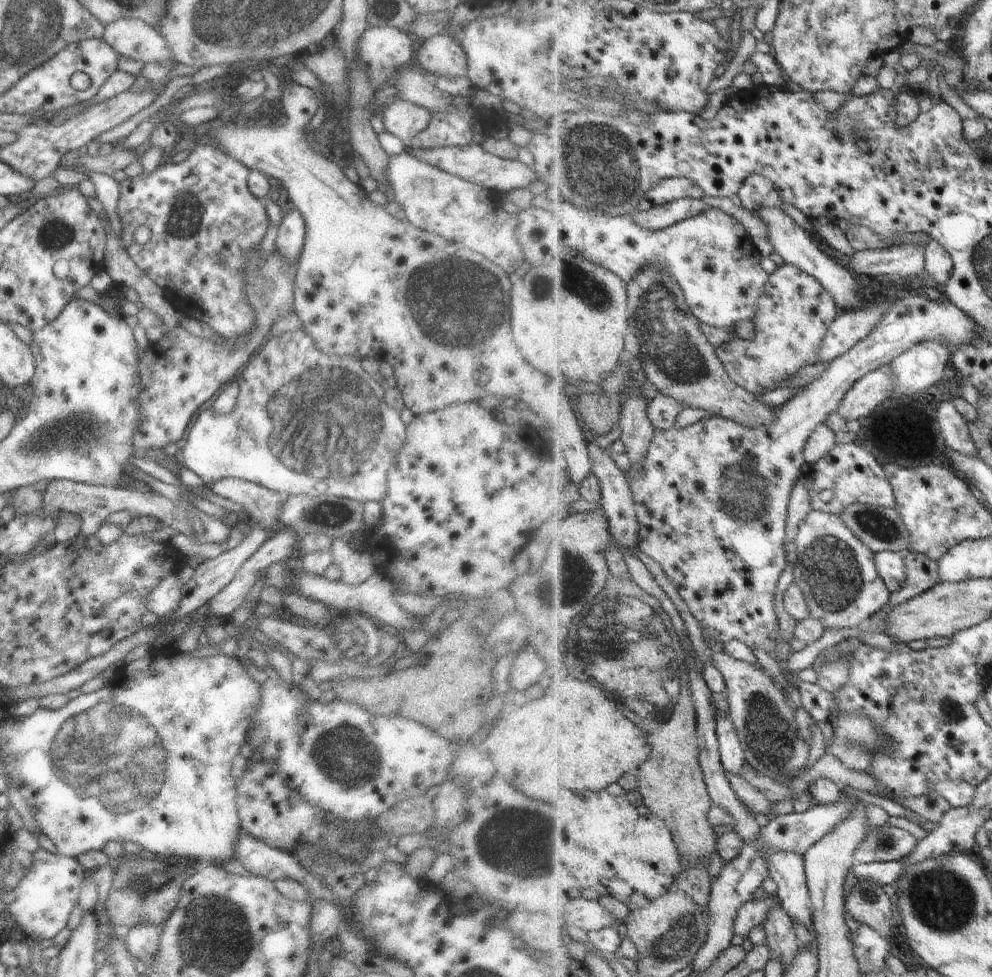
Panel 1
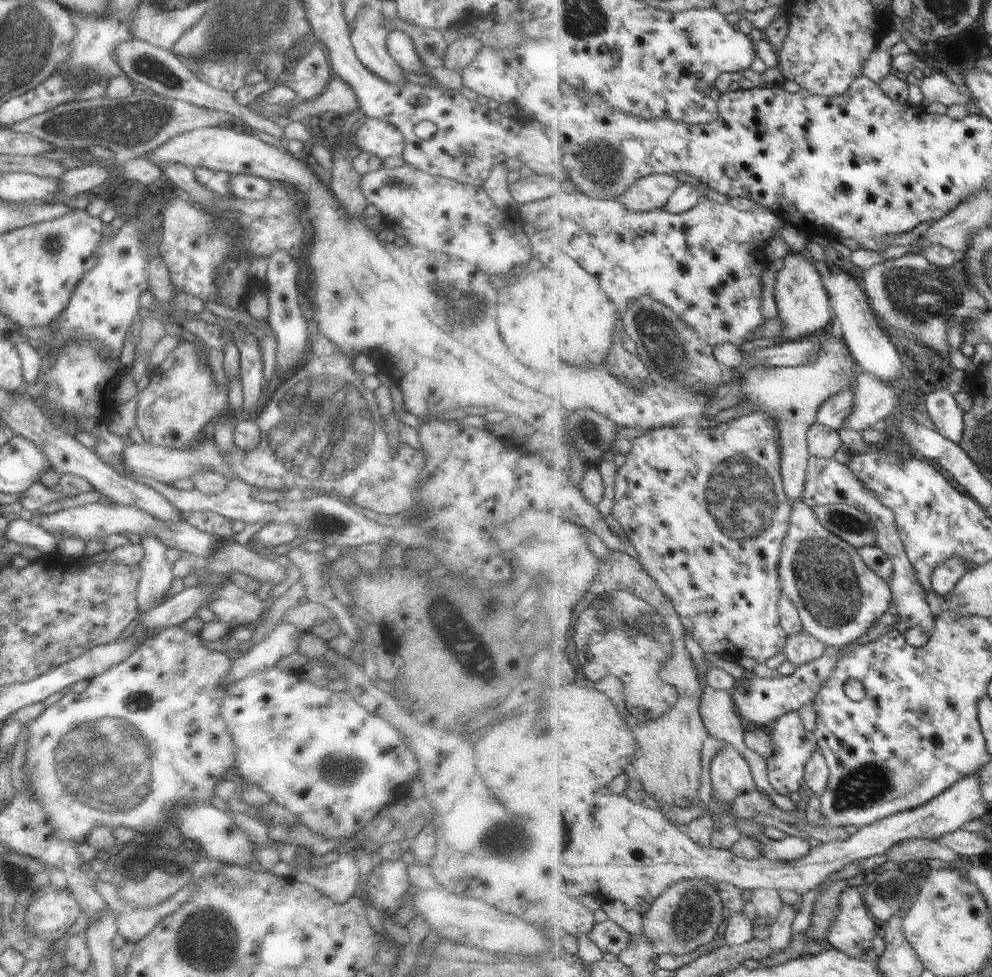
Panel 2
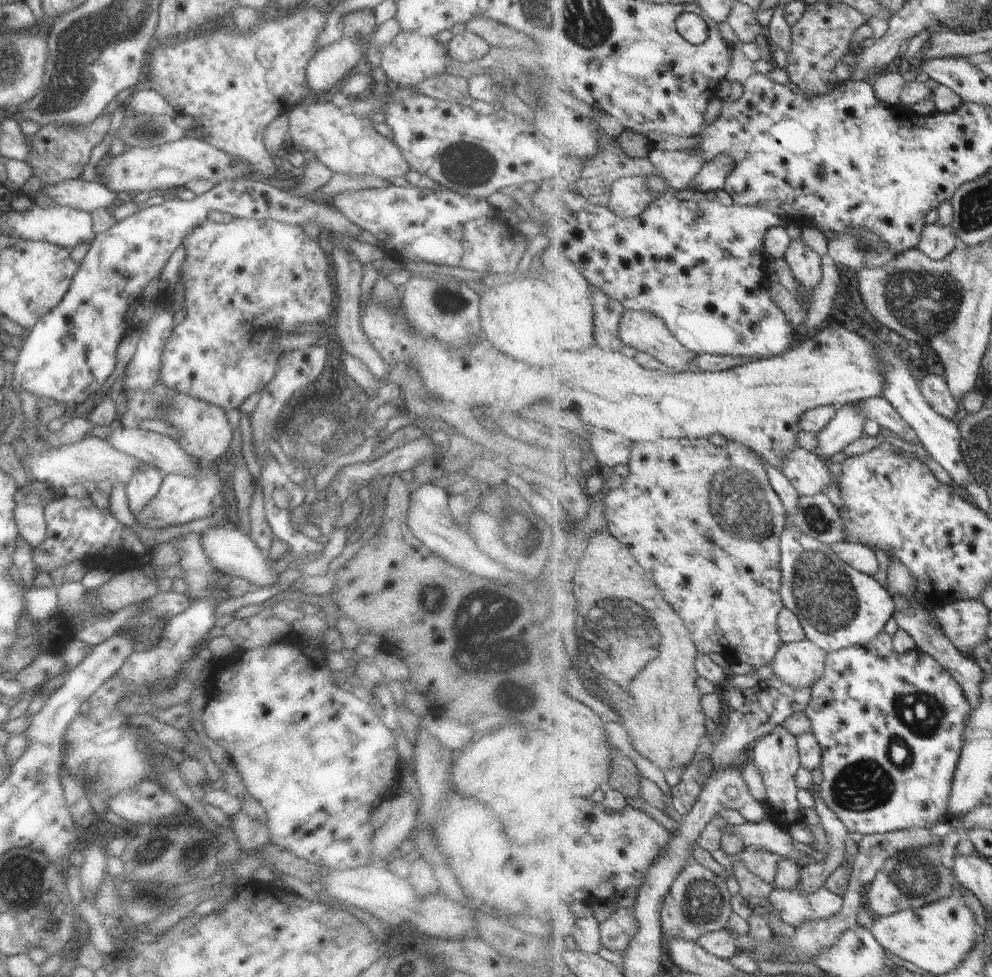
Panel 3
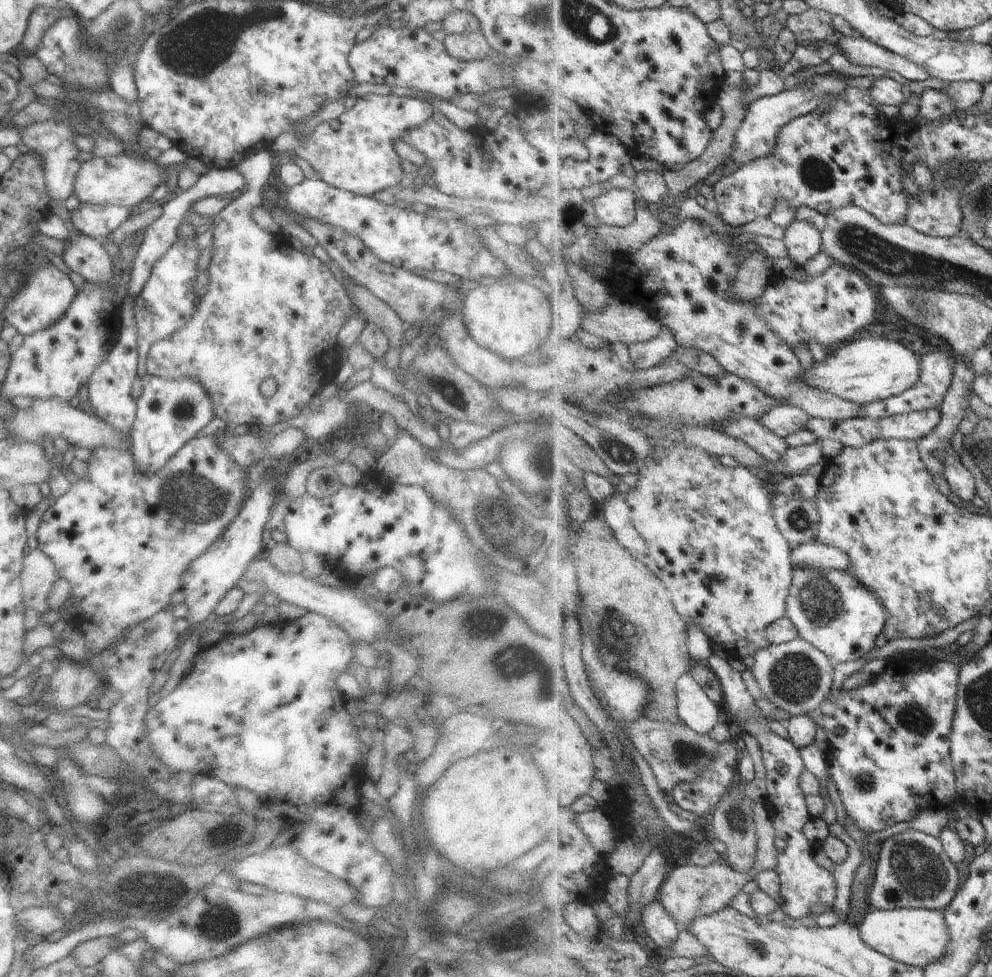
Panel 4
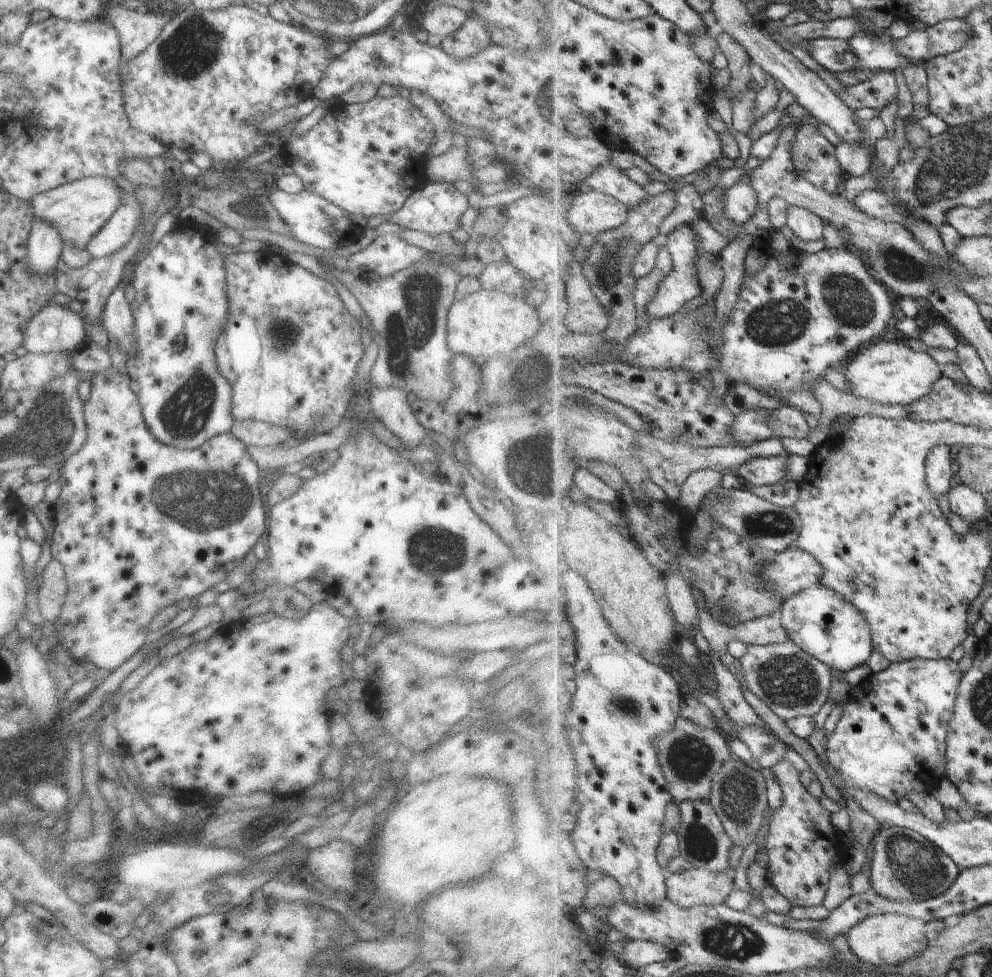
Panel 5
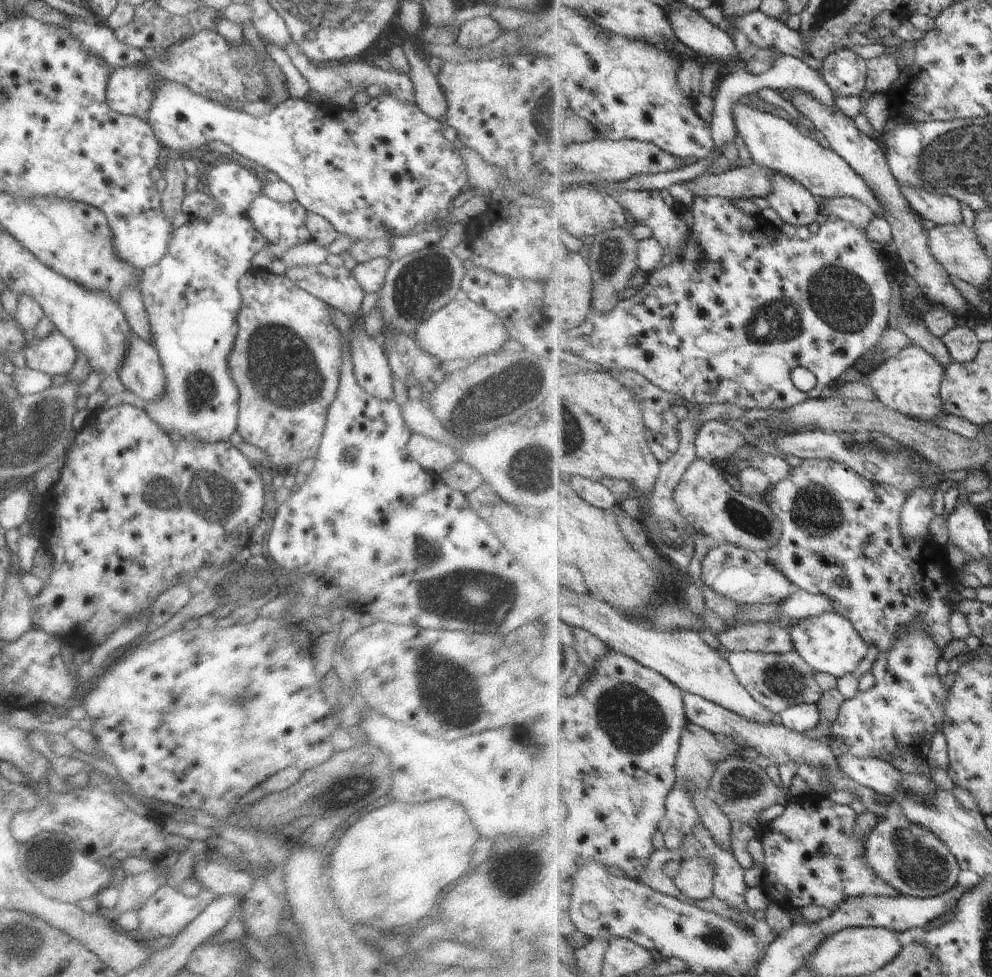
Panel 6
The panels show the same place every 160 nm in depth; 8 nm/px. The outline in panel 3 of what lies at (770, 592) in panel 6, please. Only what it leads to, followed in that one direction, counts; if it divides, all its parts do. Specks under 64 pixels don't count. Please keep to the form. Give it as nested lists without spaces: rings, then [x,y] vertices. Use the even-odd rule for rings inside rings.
[[[847,540],[831,546],[844,561],[854,565],[856,569],[873,575],[877,580],[881,578],[881,564],[875,556],[875,551],[868,544]]]

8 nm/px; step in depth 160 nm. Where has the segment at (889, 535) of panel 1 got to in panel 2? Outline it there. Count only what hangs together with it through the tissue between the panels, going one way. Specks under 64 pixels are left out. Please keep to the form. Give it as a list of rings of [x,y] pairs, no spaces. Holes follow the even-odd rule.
[[[848,504],[823,505],[814,508],[825,528],[852,544],[856,549],[875,547],[878,532],[872,518],[860,508]]]

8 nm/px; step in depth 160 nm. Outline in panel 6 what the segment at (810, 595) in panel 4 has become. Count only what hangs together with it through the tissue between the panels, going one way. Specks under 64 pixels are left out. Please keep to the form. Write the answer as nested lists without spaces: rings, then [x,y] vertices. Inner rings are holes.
[[[826,612],[821,616],[795,619],[788,628],[795,650],[817,672],[828,672],[837,679],[850,675],[866,658],[870,645],[863,640],[854,624],[840,612]]]

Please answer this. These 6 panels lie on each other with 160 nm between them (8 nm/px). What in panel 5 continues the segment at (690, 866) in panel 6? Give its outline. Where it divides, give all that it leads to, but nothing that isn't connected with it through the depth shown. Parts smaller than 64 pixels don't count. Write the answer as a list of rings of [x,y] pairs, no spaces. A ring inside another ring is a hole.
[[[701,866],[682,873],[667,873],[666,883],[668,897],[686,909],[721,905],[737,889],[731,875]]]

